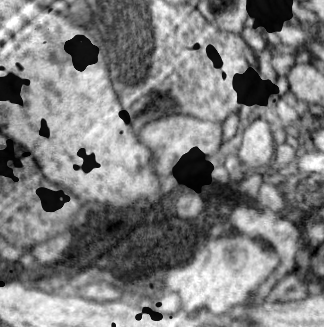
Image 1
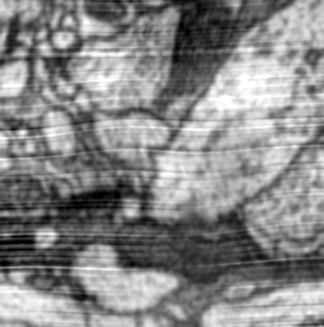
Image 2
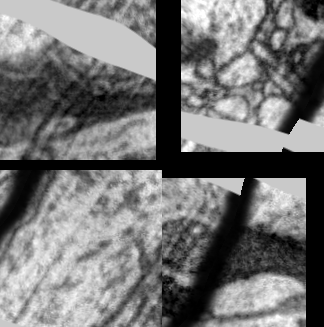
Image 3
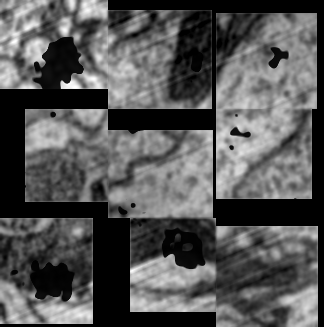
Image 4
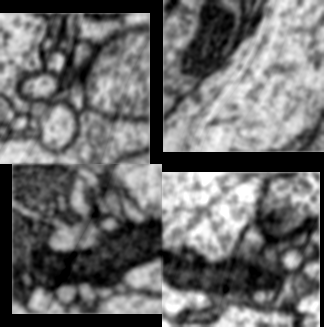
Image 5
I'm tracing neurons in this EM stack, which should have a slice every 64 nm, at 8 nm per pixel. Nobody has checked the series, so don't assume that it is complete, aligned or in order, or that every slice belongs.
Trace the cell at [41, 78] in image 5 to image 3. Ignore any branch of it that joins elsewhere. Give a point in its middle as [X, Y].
[245, 71]

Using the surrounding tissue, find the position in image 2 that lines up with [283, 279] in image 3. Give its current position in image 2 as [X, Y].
[170, 277]

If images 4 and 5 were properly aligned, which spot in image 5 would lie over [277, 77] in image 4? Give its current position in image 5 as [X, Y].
[286, 59]

